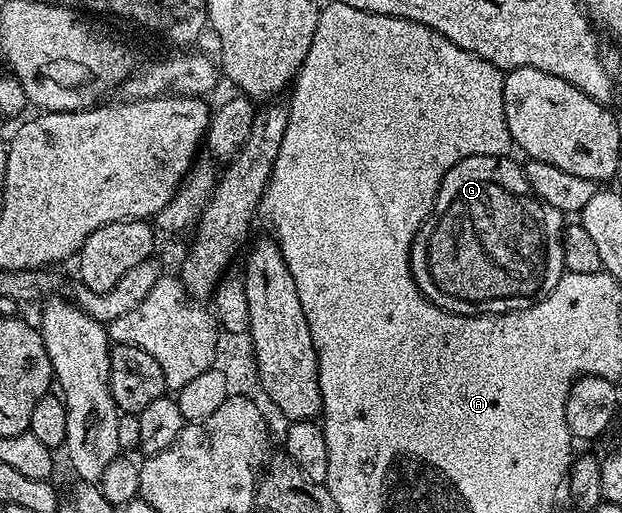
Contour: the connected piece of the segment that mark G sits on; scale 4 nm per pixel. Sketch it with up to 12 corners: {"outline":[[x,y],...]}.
{"outline":[[511,156],[441,180],[420,292],[508,314],[565,272],[565,216]]}

